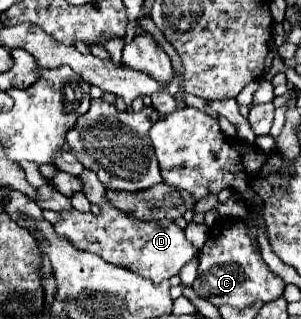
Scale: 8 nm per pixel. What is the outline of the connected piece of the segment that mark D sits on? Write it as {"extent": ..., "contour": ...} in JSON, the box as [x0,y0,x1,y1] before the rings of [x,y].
{"extent":[55,209,197,283],"contour":[[[73,209],[61,215],[63,221],[55,225],[55,233],[73,243],[75,249],[95,253],[107,263],[131,269],[153,283],[171,279],[197,255],[197,249],[185,237],[185,231],[173,221],[133,221],[117,209],[101,209],[99,215]]]}

